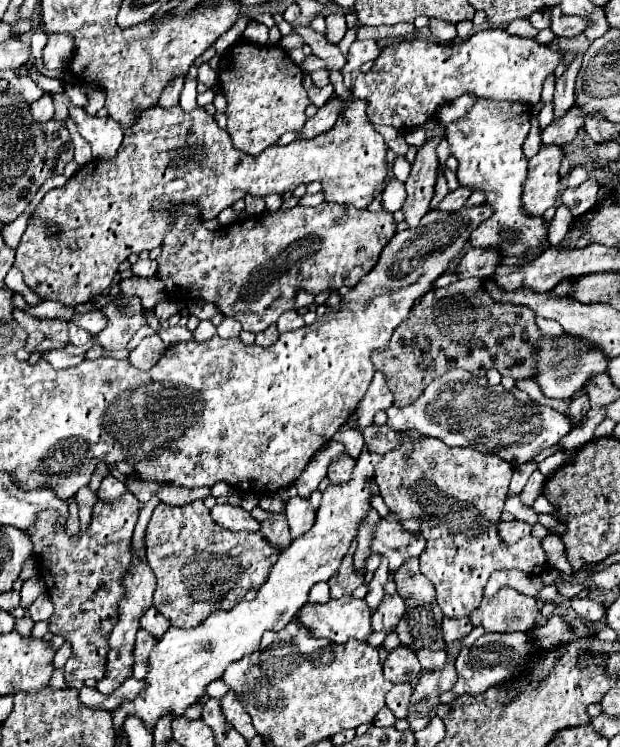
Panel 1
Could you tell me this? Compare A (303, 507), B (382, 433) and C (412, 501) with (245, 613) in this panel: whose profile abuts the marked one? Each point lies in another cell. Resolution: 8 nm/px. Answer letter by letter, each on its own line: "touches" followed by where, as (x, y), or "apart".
A: touches (309, 529)
B: touches (371, 451)
C: touches (375, 466)

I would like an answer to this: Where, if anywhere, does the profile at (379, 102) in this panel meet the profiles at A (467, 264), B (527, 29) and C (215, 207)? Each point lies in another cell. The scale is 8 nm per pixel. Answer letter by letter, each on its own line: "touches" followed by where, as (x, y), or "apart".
A: apart
B: touches (518, 35)
C: touches (366, 108)

